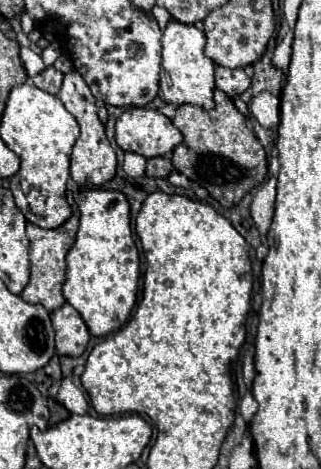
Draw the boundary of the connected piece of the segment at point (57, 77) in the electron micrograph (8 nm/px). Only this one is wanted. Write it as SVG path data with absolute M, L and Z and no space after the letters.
M47 67L43 73L35 75L31 81L33 81L33 85L37 85L43 91L47 91L51 95L59 95L61 83L63 83L63 73L57 71L55 67Z

